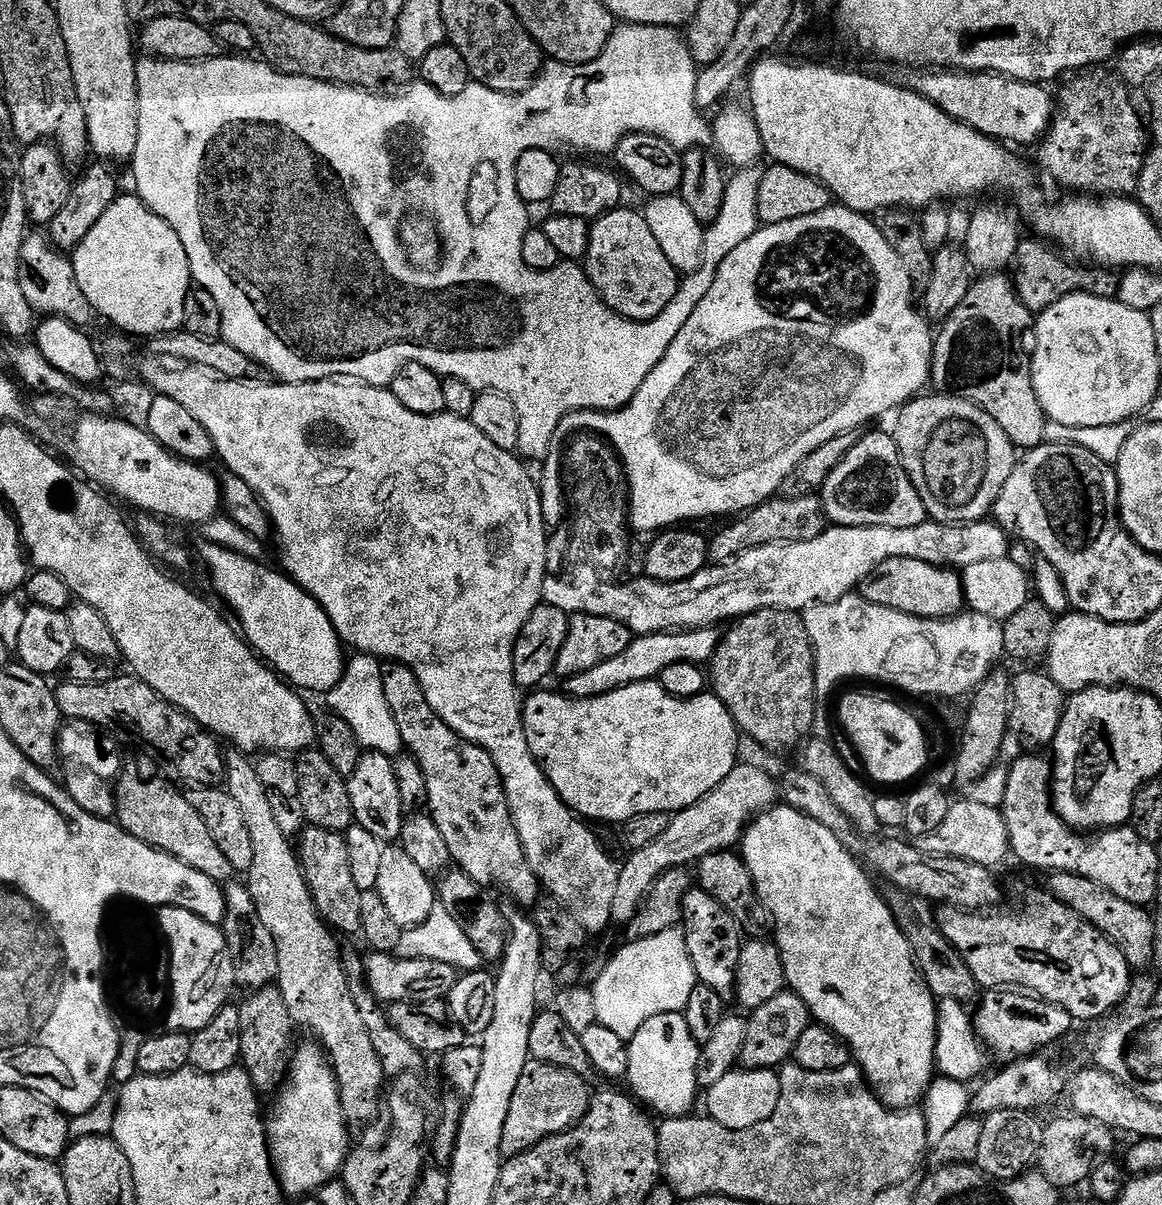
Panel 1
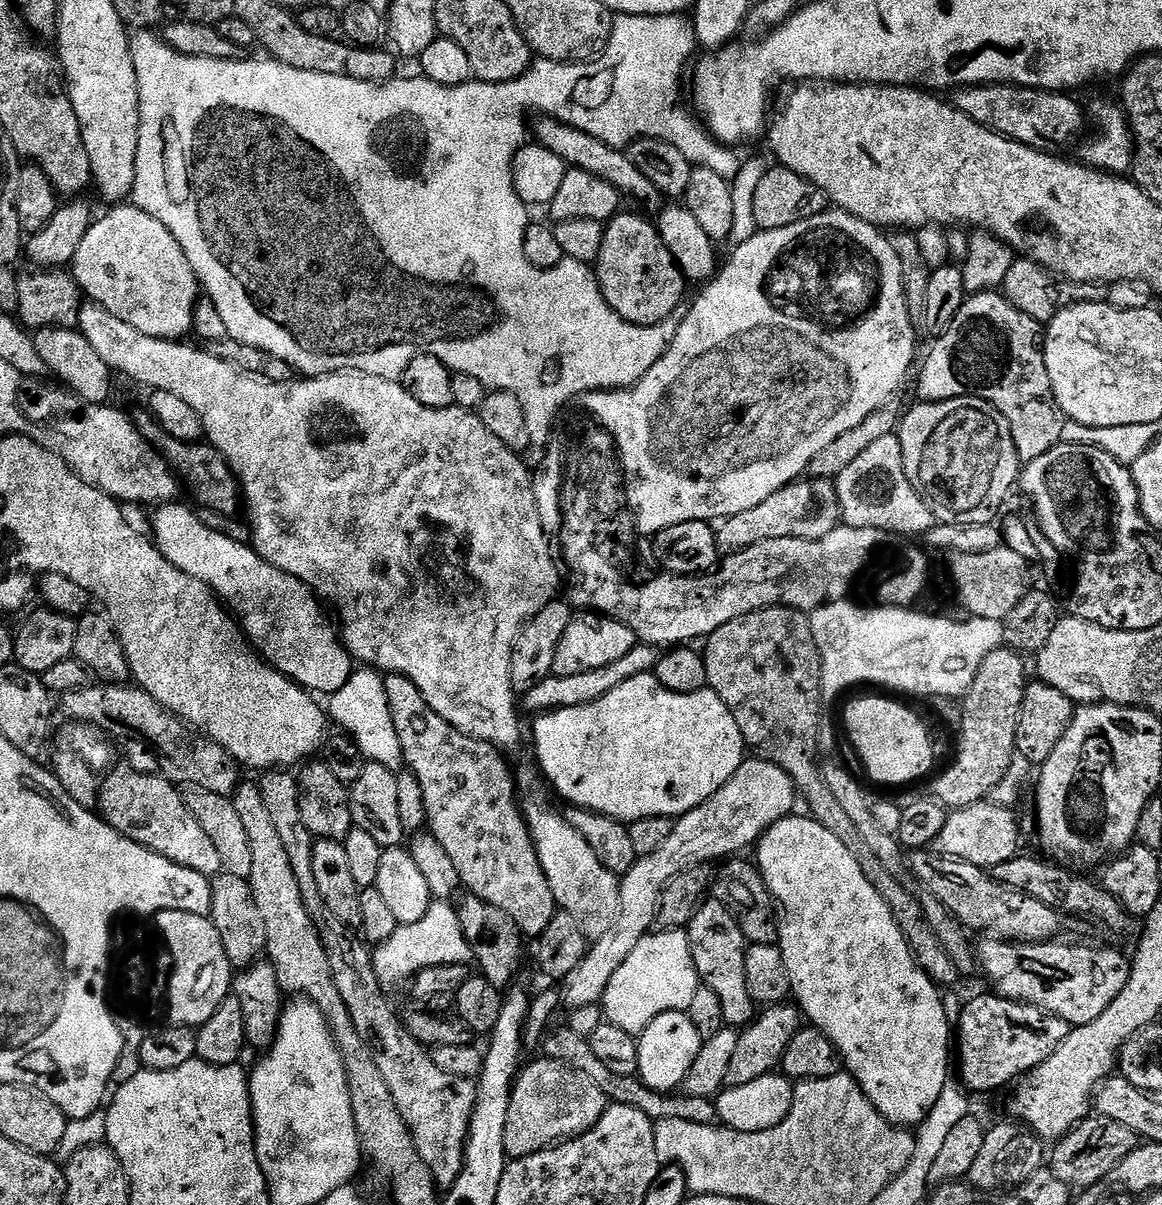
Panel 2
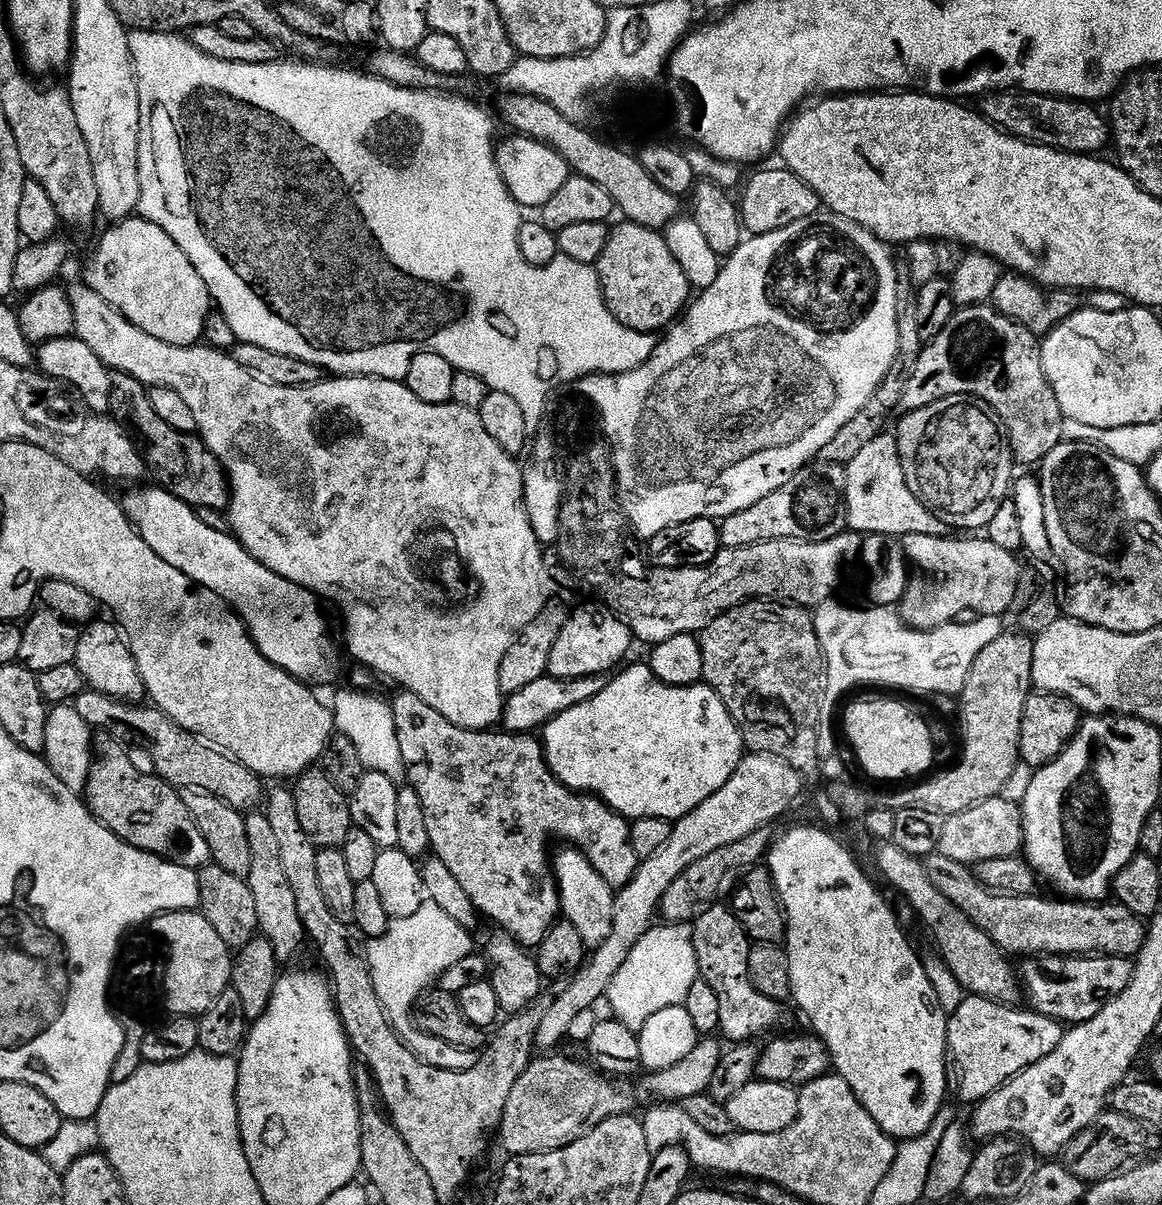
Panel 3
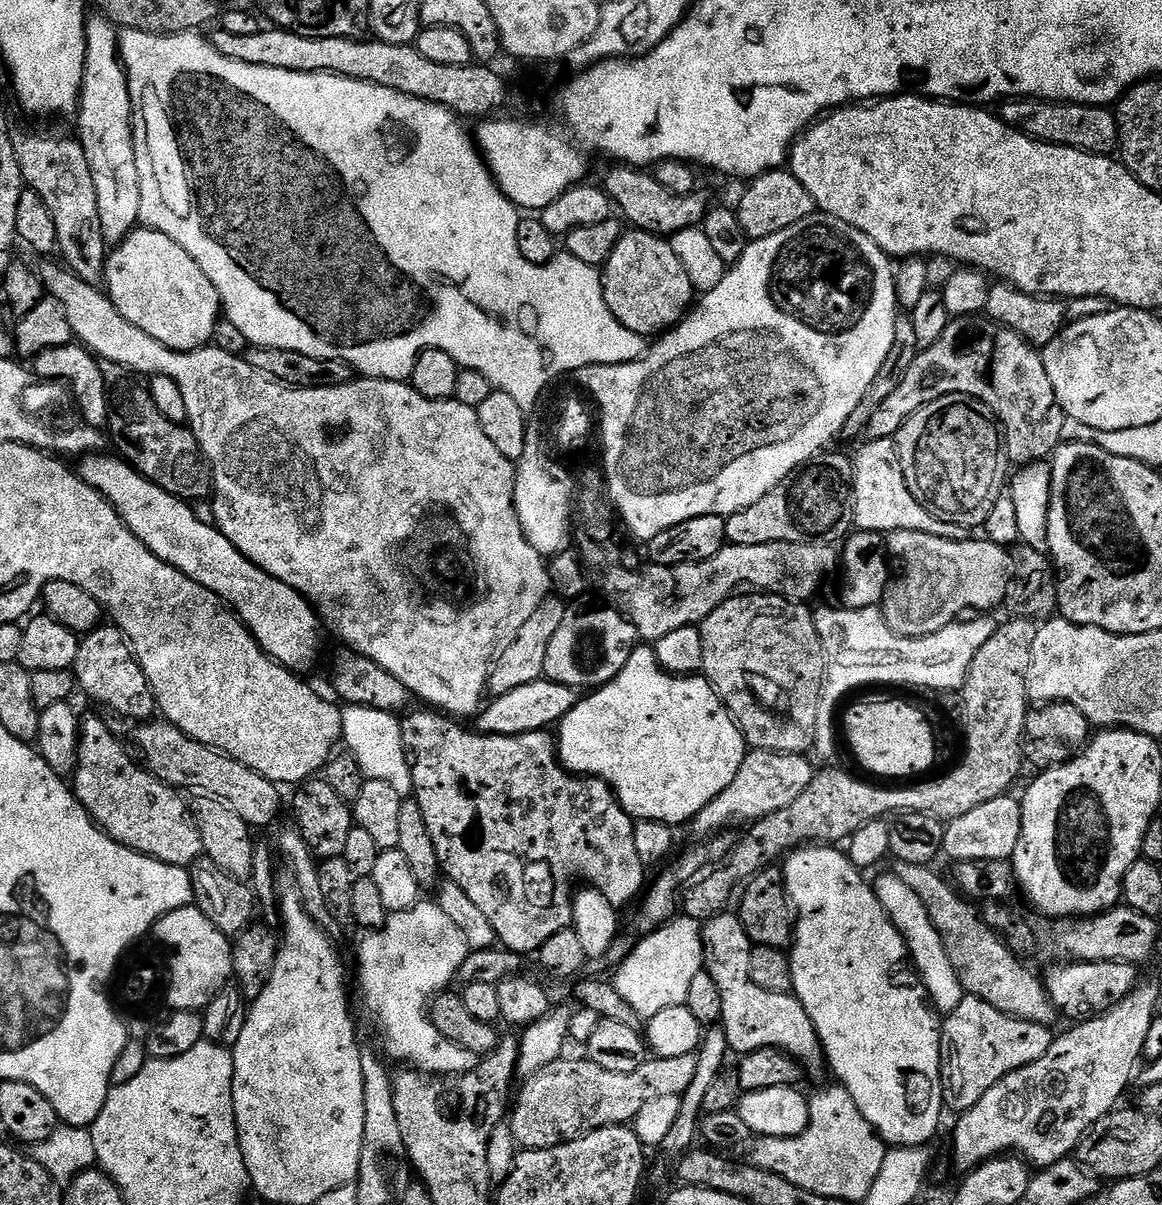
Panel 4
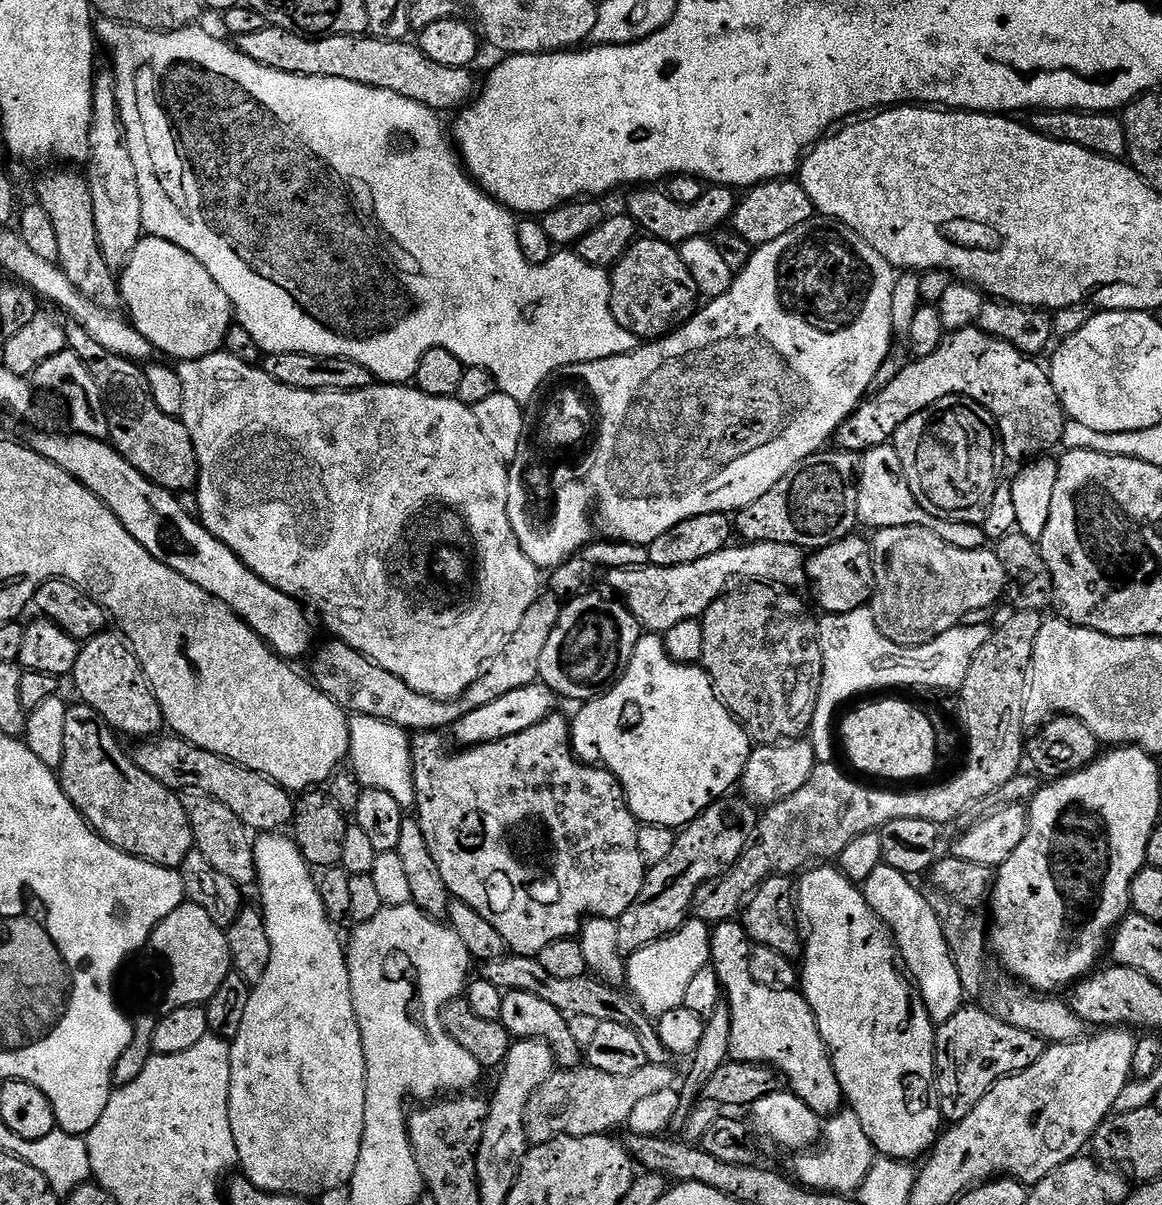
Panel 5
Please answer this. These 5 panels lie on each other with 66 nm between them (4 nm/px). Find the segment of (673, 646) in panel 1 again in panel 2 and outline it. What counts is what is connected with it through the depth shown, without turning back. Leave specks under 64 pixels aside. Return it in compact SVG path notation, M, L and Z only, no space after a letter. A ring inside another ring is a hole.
M637 642L626 654L626 658L618 658L618 662L610 662L610 666L602 666L598 670L586 670L583 674L570 674L569 676L548 676L534 690L523 693L522 708L531 714L556 712L559 708L570 706L586 706L590 702L598 702L610 690L622 686L622 682L630 682L630 678L638 678L638 674L646 674L655 669L658 652L651 644Z

